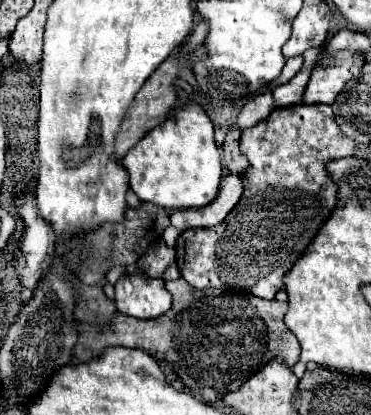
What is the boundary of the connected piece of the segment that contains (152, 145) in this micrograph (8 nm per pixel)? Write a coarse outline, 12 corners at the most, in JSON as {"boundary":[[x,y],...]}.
{"boundary":[[199,104],[175,108],[123,166],[141,202],[203,208],[223,166]]}

